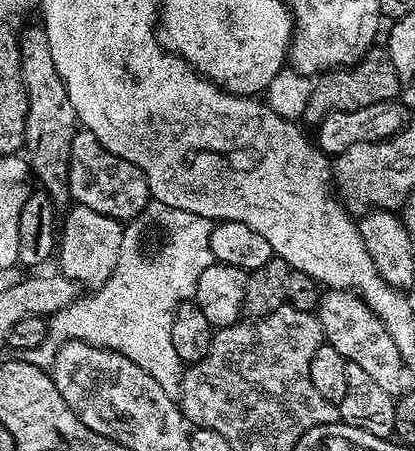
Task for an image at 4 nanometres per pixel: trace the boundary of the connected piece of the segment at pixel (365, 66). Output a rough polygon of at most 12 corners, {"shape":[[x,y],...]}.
{"shape":[[386,47],[314,81],[303,120],[399,100]]}

